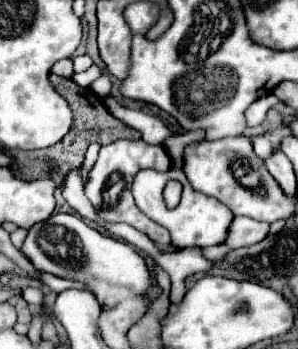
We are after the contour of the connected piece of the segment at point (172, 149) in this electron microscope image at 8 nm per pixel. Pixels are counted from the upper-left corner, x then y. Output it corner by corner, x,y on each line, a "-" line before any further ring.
201,129
185,134
175,134
166,140
164,147
172,159
182,159
184,148
192,142
203,140
204,136
205,131

